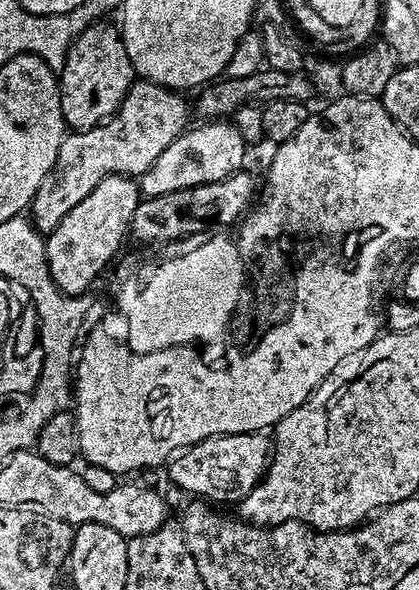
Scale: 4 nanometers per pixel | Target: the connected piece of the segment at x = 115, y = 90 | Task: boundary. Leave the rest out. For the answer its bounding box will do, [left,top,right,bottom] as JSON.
[60,24,136,132]

